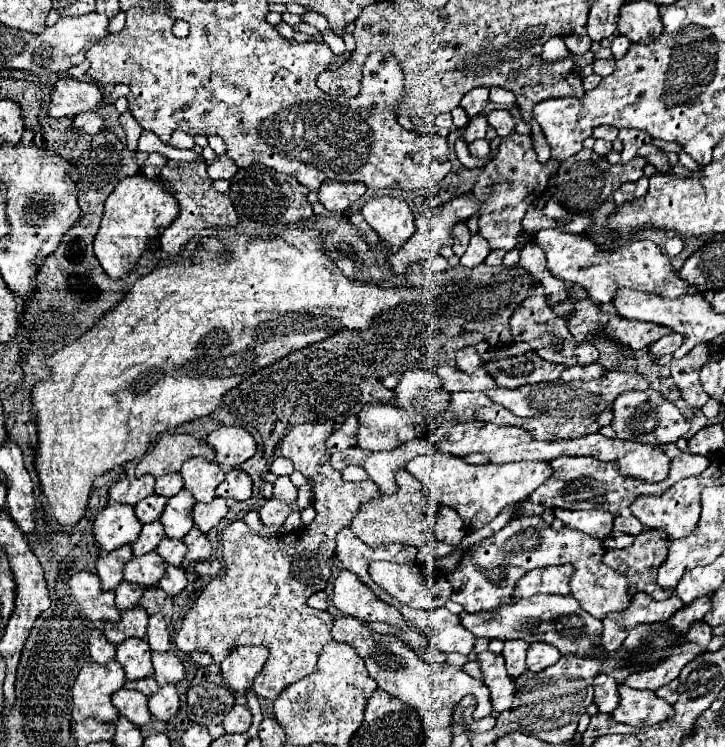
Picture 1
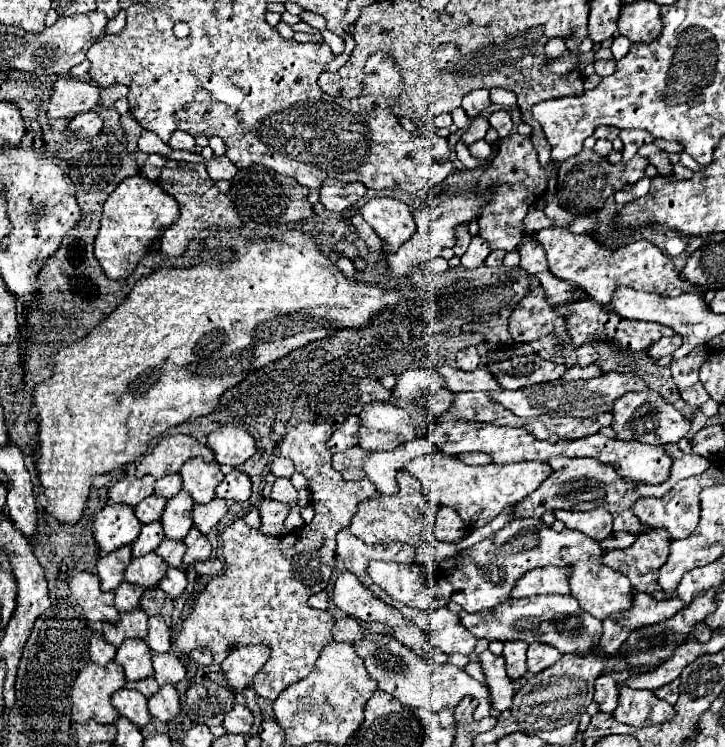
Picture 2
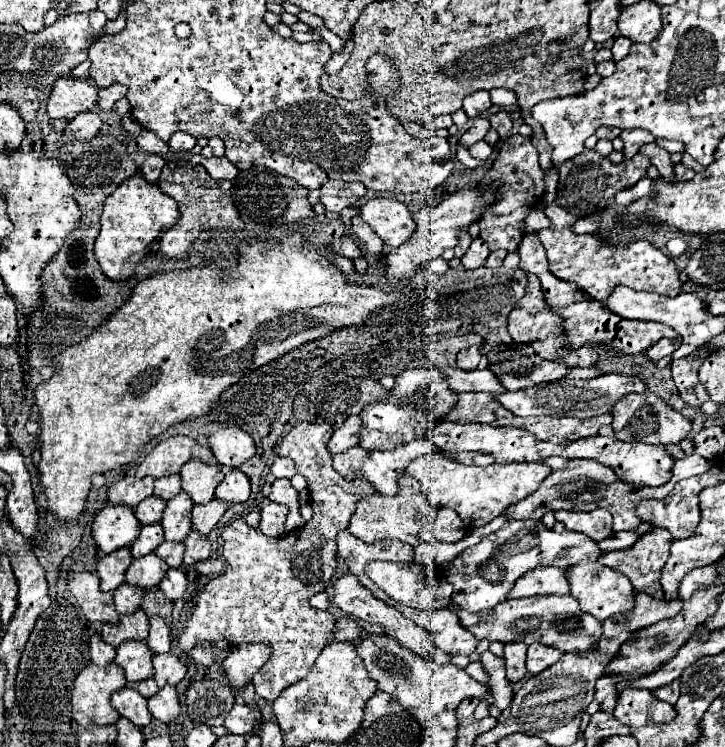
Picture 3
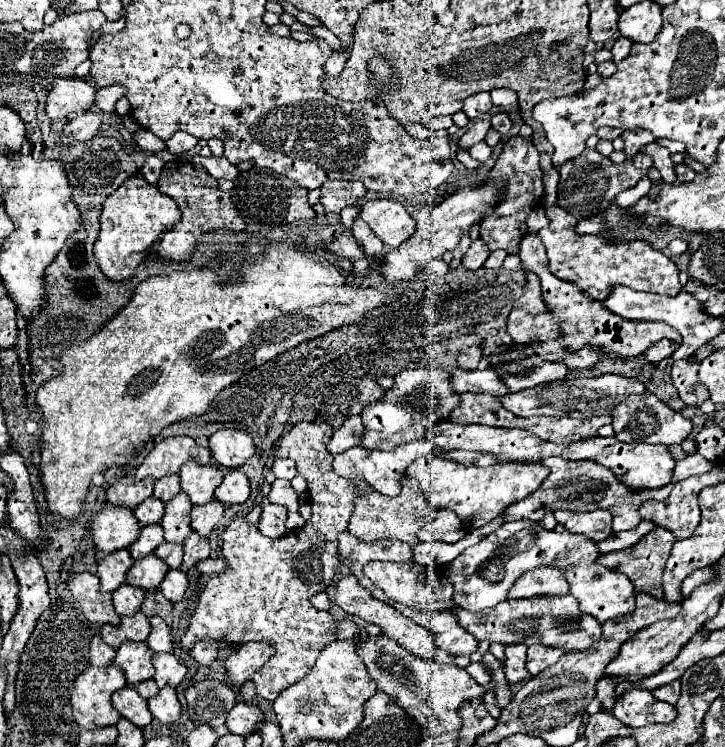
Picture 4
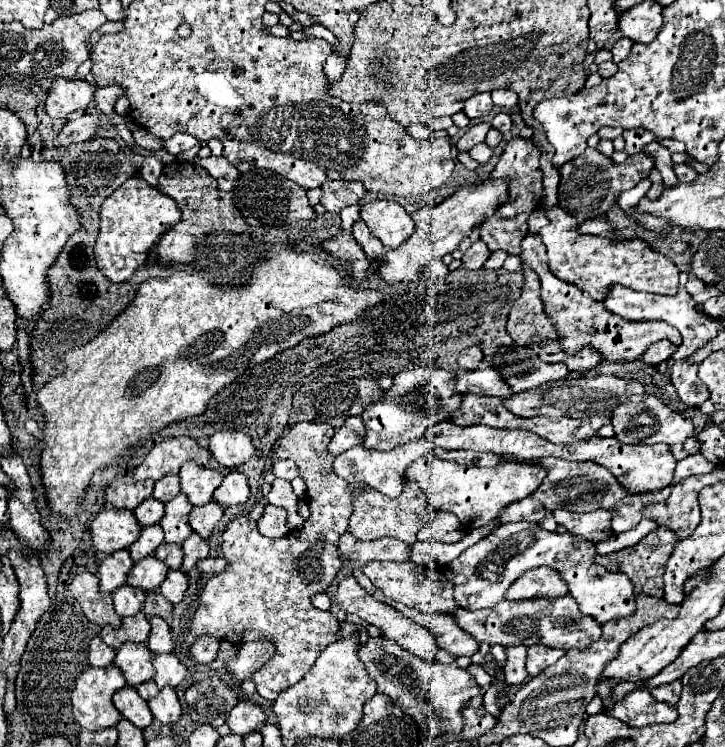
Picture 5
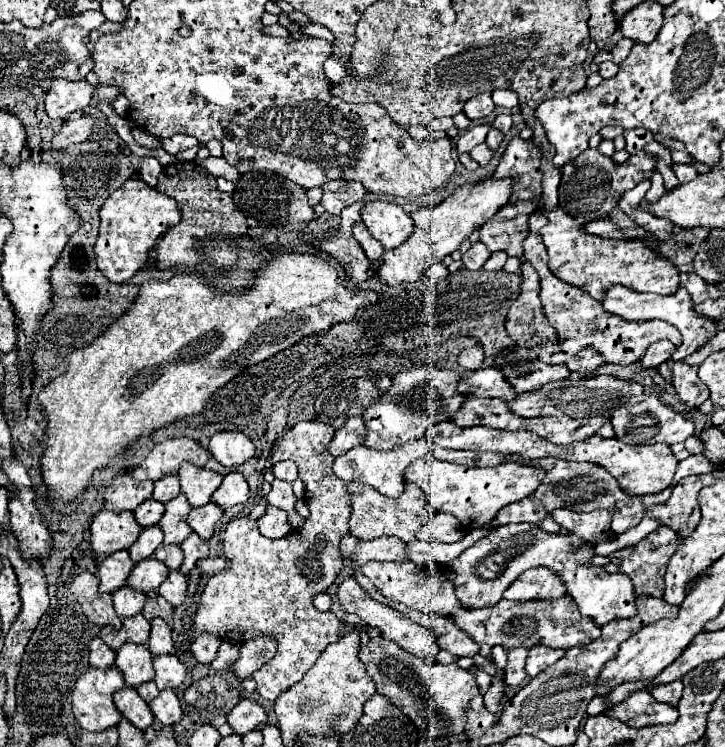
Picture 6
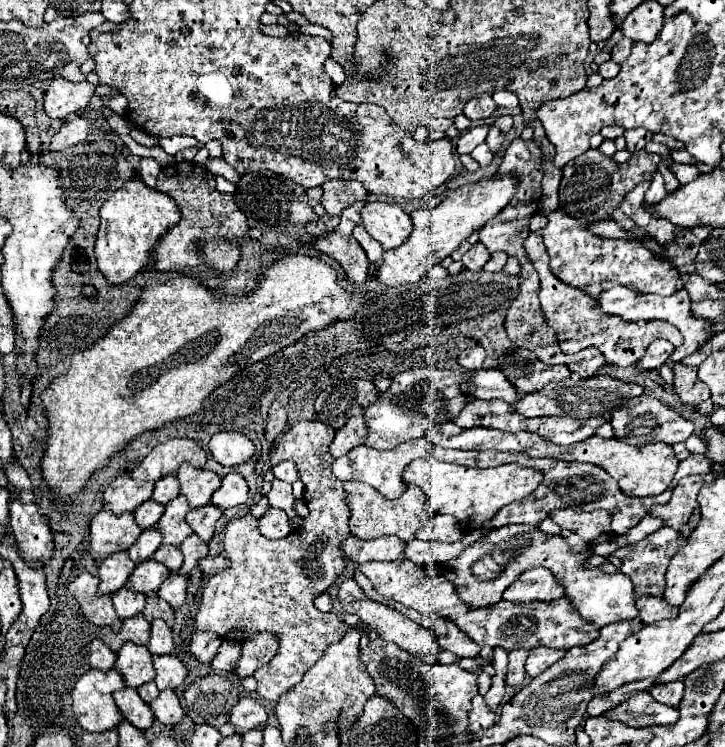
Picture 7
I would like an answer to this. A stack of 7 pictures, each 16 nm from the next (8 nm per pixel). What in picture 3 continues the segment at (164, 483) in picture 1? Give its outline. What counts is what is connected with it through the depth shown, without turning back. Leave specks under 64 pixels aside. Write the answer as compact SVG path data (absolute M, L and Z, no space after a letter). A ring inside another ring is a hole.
M170 474L170 476L164 476L164 478L158 478L156 480L156 486L154 486L154 494L162 500L170 500L174 498L178 492L180 492L180 476L178 474Z

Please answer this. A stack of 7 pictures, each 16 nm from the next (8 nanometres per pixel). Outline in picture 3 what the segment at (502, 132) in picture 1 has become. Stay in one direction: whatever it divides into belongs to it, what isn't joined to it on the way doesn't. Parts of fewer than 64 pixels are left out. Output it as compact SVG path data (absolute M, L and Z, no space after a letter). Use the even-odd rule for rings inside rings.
M496 112L496 114L492 114L490 116L490 124L492 124L492 128L504 138L504 136L508 136L508 132L510 132L510 128L512 128L512 120L510 120L510 114L508 112Z

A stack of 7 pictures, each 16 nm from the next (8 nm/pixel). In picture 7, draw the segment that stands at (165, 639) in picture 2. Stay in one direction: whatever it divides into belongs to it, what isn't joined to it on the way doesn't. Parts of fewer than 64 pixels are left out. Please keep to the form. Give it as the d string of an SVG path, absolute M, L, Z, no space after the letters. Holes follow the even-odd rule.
M154 620L152 622L152 630L150 630L150 644L148 650L154 656L162 656L162 654L172 654L174 650L174 640L172 640L172 630L168 628L168 624L164 620Z

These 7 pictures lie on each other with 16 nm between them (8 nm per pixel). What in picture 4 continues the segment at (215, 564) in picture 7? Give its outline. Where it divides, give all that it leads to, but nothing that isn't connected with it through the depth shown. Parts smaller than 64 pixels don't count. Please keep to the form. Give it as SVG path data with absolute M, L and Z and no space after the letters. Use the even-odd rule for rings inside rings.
M206 558L206 560L200 560L196 564L196 568L202 572L202 574L208 574L208 576L214 576L214 574L220 574L224 570L226 562L222 558Z

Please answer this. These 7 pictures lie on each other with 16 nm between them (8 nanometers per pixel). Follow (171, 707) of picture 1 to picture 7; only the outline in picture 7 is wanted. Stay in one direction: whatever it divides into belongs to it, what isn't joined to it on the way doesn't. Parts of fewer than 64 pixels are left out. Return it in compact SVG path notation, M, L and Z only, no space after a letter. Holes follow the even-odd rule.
M172 690L160 692L160 696L156 700L152 700L150 708L154 710L154 716L162 724L168 724L168 726L178 724L182 720L182 716L184 716L184 710L180 706L180 700L178 700L178 696Z

